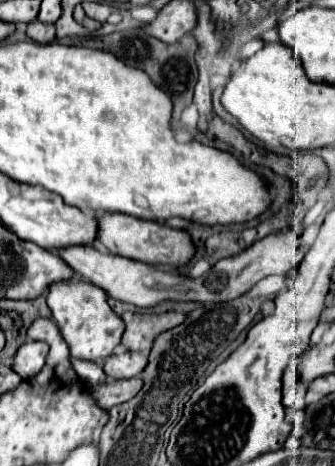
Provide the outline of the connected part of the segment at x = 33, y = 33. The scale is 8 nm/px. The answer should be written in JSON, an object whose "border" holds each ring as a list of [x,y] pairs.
{"border":[[[35,19],[27,27],[27,37],[35,43],[51,43],[51,41],[55,41],[55,25],[41,23]]]}

